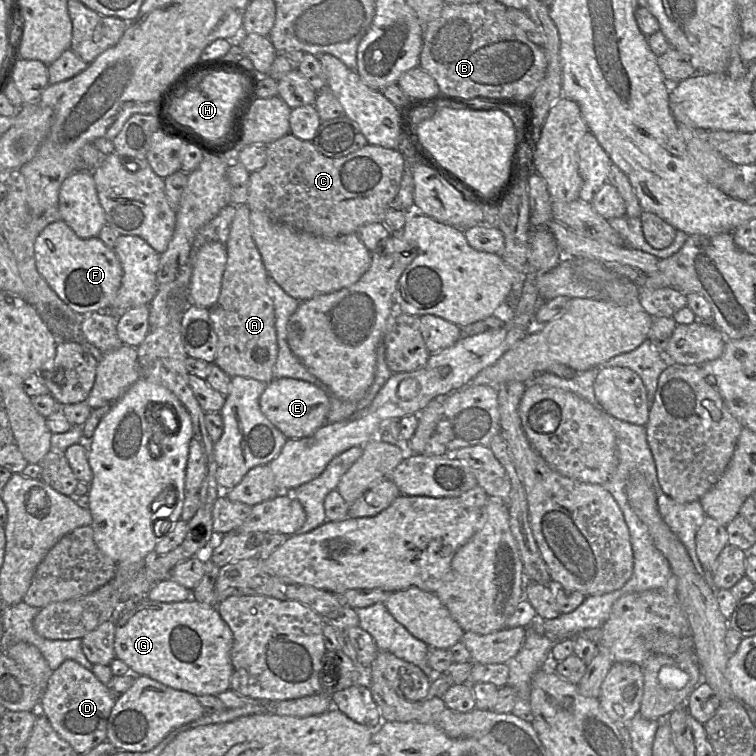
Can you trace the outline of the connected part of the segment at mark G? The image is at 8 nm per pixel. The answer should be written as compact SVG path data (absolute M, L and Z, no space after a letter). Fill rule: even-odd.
M146 598L123 603L113 621L115 658L124 662L132 675L148 676L166 686L195 696L217 696L230 689L233 673L233 633L215 606L203 605L193 598L181 602L156 602Z

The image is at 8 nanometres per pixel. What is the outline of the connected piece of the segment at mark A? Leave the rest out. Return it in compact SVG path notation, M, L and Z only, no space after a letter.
M246 204L237 206L225 245L227 261L220 295L209 308L217 335L214 363L230 377L242 376L268 383L274 378L273 368L279 350L275 311L267 286L268 273L252 238L250 209Z

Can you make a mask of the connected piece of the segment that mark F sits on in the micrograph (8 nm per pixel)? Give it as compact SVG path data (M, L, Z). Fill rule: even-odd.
M62 220L47 225L34 242L36 268L50 288L81 316L109 311L121 285L123 270L114 250L98 237L79 238Z

